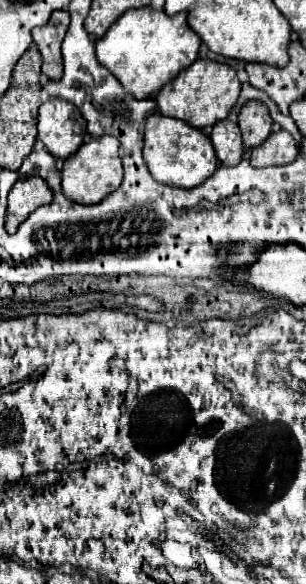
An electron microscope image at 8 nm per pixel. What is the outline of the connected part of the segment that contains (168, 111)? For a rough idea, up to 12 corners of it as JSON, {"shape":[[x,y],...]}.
{"shape":[[196,59],[160,89],[162,115],[206,129],[228,117],[240,81]]}

